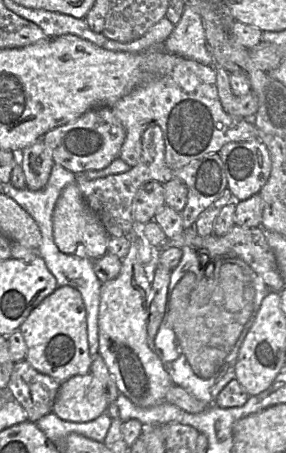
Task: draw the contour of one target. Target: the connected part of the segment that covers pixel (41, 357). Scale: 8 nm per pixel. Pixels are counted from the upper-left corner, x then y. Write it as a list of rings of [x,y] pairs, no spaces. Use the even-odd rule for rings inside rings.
[[[58,286],[28,315],[19,328],[27,345],[27,361],[36,371],[63,383],[76,375],[90,373],[93,358],[89,352],[86,309],[80,292]]]

